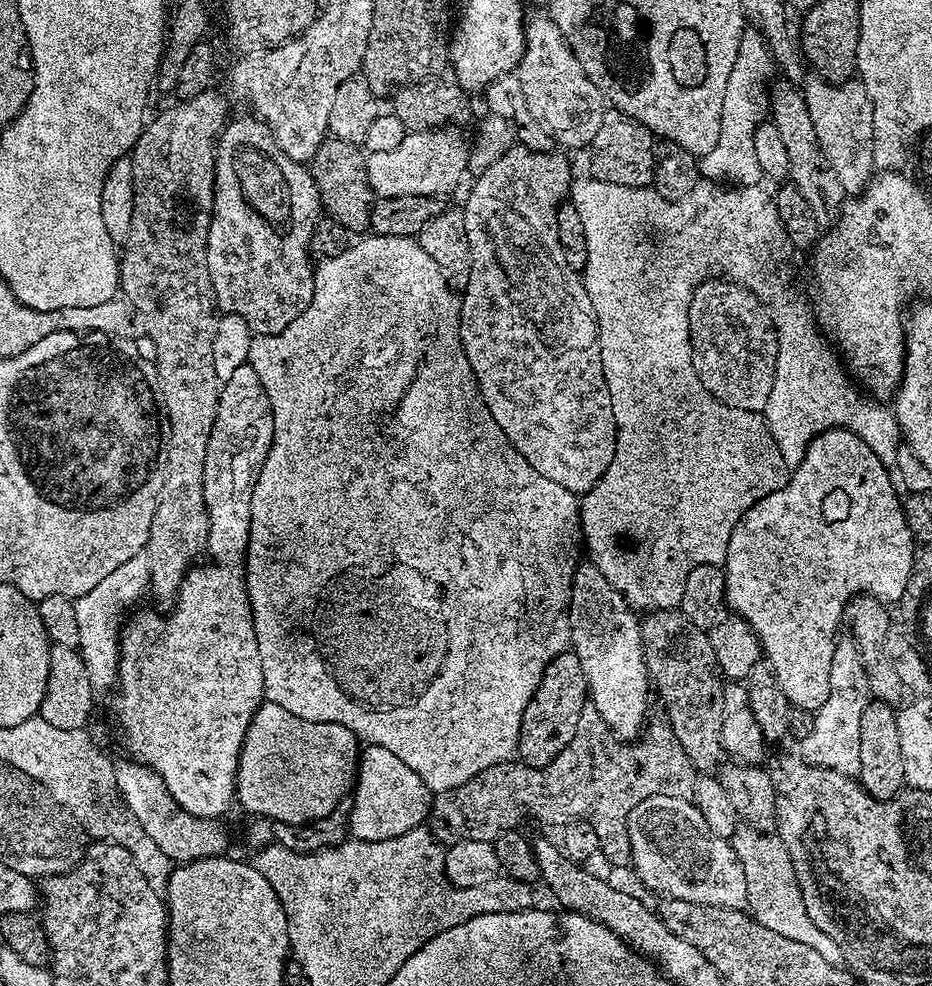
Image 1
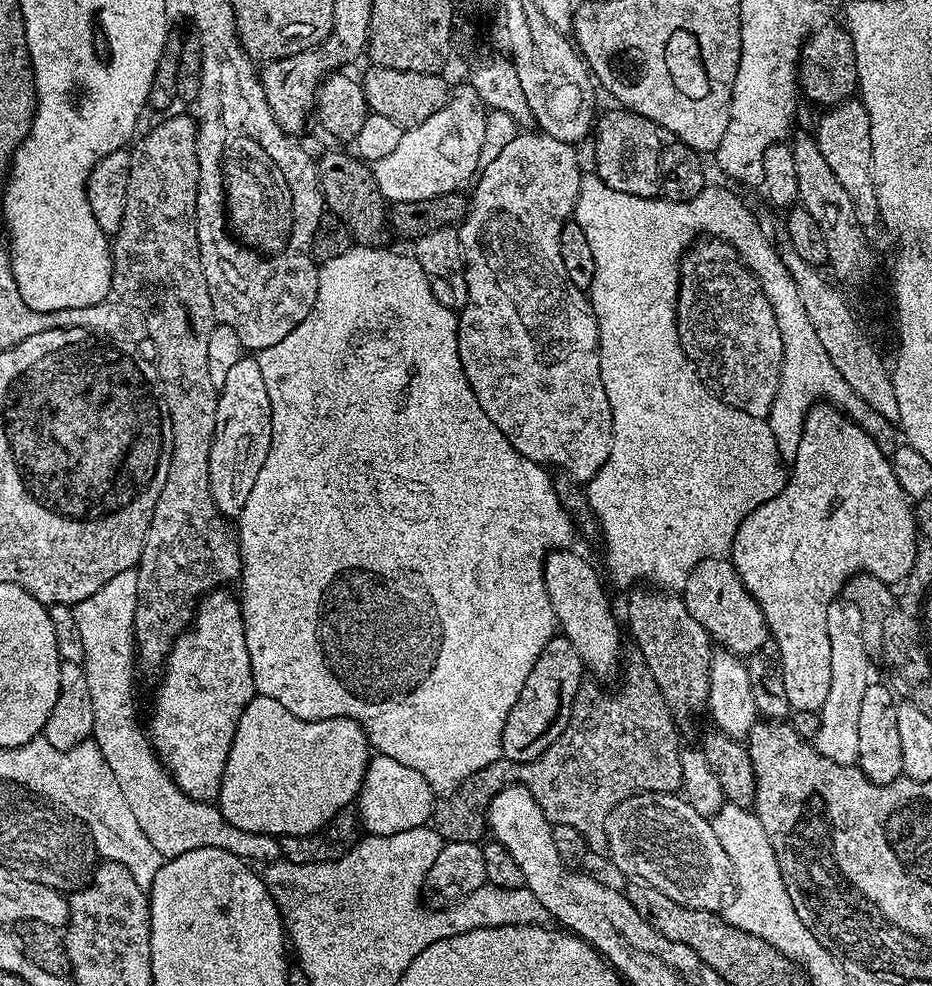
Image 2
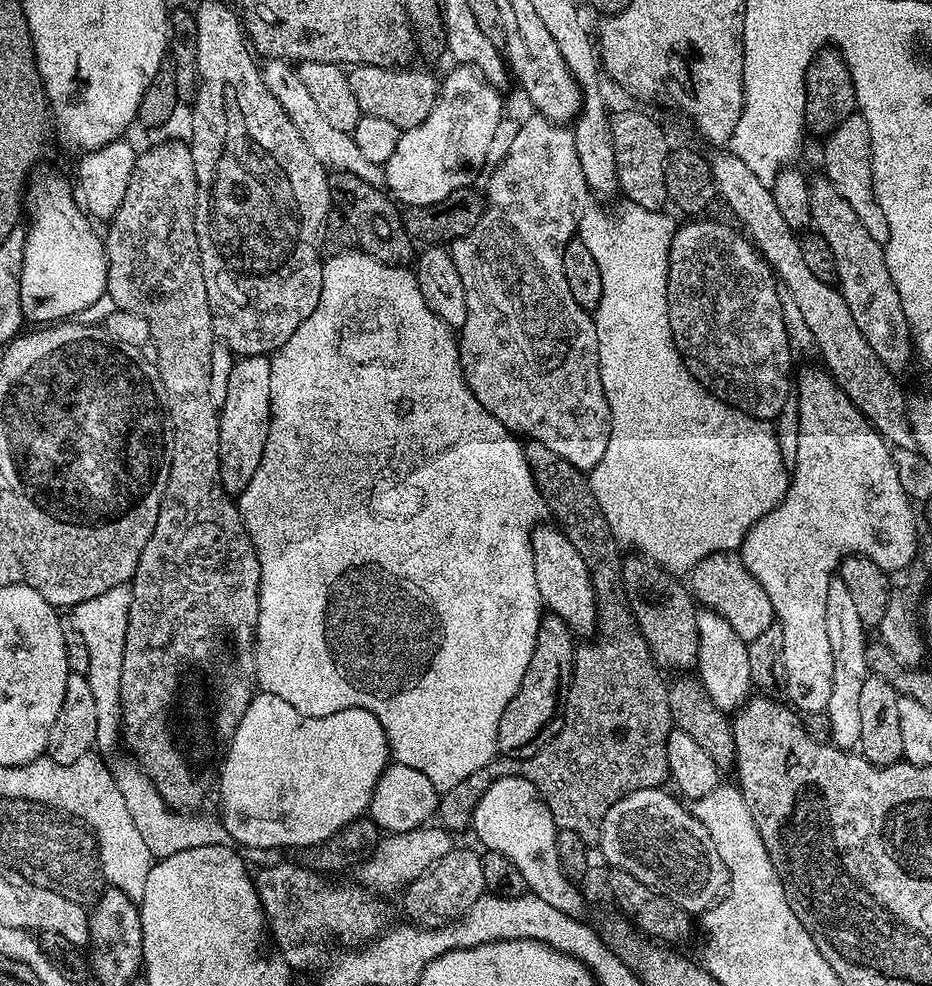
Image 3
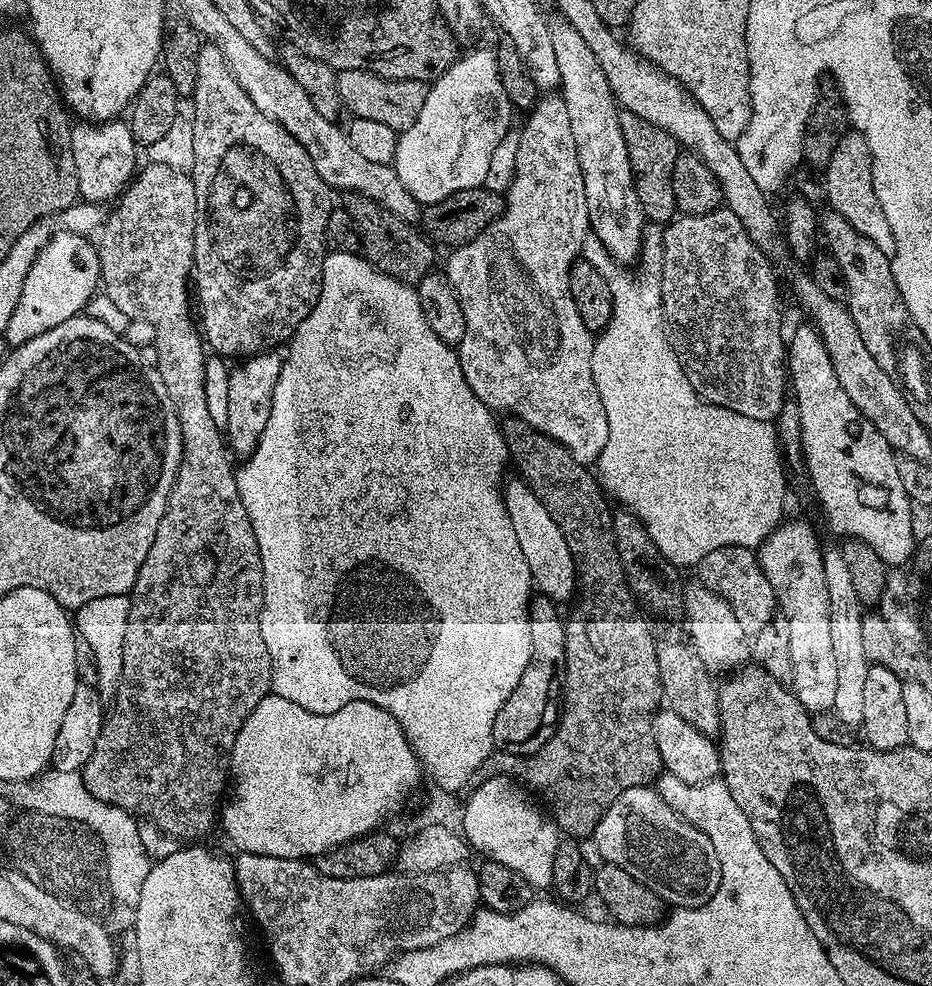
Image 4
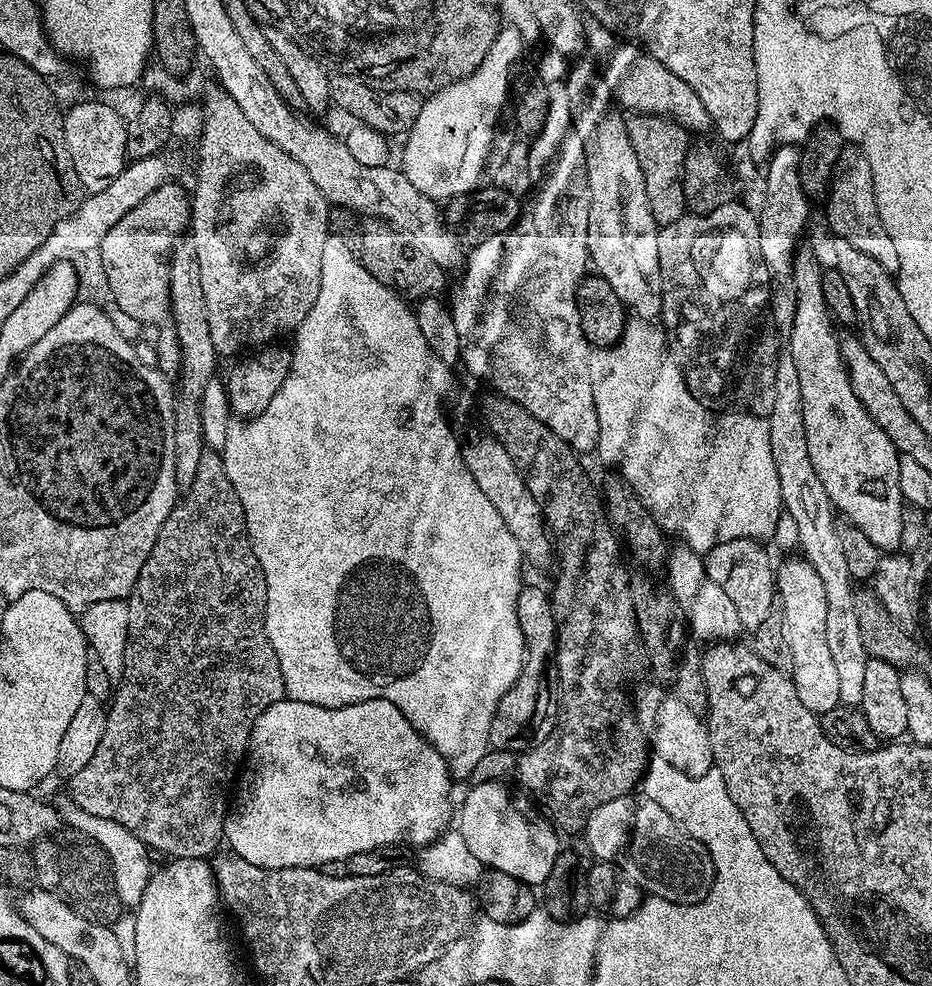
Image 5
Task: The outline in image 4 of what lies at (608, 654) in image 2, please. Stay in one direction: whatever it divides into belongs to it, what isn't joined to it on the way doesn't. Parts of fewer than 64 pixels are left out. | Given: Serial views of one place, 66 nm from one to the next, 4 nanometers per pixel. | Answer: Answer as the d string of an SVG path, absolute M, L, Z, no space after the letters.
M515 478L503 485L504 509L514 526L514 536L518 538L518 550L522 550L522 558L526 558L526 566L532 575L535 591L551 600L571 601L577 595L576 563L570 554L570 546L566 546L566 538L562 538L562 530L558 530L558 522L550 518L550 510L538 502L532 489L523 479Z

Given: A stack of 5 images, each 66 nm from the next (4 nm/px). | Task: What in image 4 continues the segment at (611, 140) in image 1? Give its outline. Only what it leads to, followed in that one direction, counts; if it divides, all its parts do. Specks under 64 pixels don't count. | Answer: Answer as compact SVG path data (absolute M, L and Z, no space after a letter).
M621 111L620 125L622 138L626 138L626 150L636 179L638 202L644 215L657 225L667 225L678 216L674 202L674 162L680 157L682 149L675 138L666 134L666 130L658 130L658 126L646 122L646 118L638 118L638 114Z

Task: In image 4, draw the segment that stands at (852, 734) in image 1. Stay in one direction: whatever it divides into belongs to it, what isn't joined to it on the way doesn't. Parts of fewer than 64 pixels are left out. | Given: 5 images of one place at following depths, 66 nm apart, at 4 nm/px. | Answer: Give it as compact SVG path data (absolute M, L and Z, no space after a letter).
M834 546L824 552L824 573L828 591L828 633L838 670L838 691L834 693L831 711L835 712L841 724L859 726L862 722L862 689L869 666L866 650L862 647L862 618L866 612L854 590L854 581L850 578L849 567L839 547Z

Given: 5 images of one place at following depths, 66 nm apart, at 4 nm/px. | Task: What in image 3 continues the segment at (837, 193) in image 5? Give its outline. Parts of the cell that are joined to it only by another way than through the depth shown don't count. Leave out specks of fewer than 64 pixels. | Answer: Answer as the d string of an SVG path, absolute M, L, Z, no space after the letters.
M854 114L842 122L823 141L824 144L824 168L823 175L828 181L850 202L854 214L858 214L858 222L870 230L870 234L879 244L888 241L888 227L886 226L886 214L882 214L882 206L878 206L878 198L872 189L872 143L870 142L870 130L866 126L864 117Z

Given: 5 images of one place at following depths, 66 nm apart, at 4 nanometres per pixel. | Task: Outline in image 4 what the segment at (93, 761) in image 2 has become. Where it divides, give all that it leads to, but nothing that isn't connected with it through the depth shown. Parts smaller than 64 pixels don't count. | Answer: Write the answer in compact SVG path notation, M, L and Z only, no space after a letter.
M45 770L32 780L24 781L28 788L24 788L25 813L40 812L41 817L71 820L73 825L85 824L93 835L100 840L104 847L104 859L108 870L108 889L112 892L112 899L118 905L135 909L138 898L142 894L142 882L146 882L146 874L150 867L150 859L139 837L141 825L137 817L124 809L102 802L86 790L84 778L80 772L57 772Z

